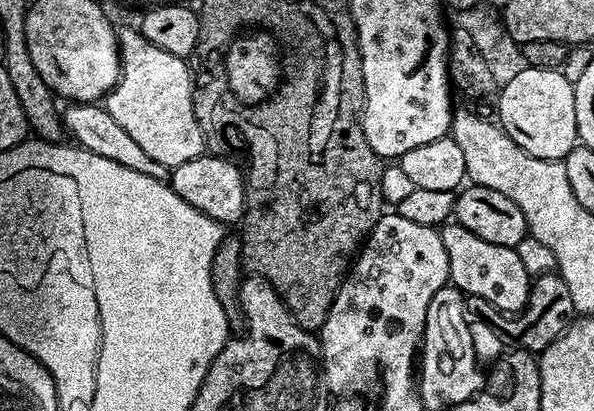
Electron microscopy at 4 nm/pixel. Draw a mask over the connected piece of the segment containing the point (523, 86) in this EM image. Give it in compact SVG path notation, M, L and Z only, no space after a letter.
M528 66L514 80L499 87L498 125L506 136L510 136L510 140L514 140L514 144L518 144L518 148L530 152L530 156L562 160L578 145L574 116L575 91L575 85L566 80L563 69Z

